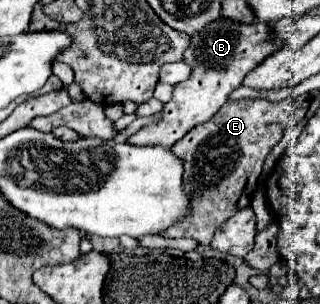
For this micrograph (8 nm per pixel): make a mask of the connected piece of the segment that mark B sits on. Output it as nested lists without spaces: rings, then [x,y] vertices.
[[[223,16],[217,22],[207,24],[201,32],[191,36],[189,48],[183,52],[183,62],[191,66],[191,76],[185,82],[175,84],[173,100],[163,106],[163,118],[157,124],[145,126],[127,142],[131,144],[161,144],[171,148],[181,140],[191,128],[207,122],[229,98],[229,94],[241,86],[243,78],[259,66],[267,56],[277,52],[283,46],[281,40],[273,40],[273,28],[265,22],[243,24],[227,20]]]

